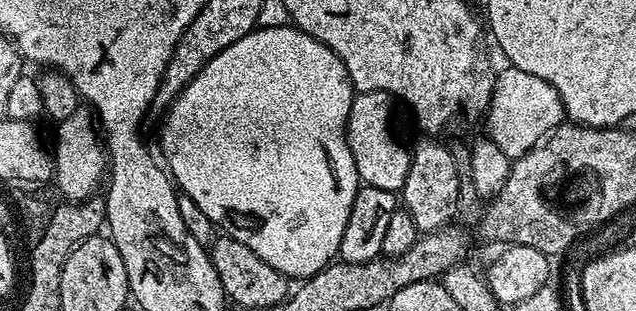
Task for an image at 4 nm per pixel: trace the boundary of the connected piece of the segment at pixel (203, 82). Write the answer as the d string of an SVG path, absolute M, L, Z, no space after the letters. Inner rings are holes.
M293 24L256 28L248 36L236 40L236 44L228 44L224 52L212 56L212 60L204 64L201 72L178 93L178 97L165 111L167 114L166 127L162 130L162 150L166 153L168 173L177 189L196 200L196 204L200 204L200 212L211 218L223 235L240 240L240 244L248 244L248 248L252 248L252 252L256 252L256 256L260 256L264 264L272 264L272 268L286 275L287 279L308 279L338 258L340 240L344 236L344 228L348 228L348 216L352 212L352 200L360 185L350 151L350 141L346 139L346 121L355 93L350 84L348 68L344 68L340 56L320 40L308 36Z

